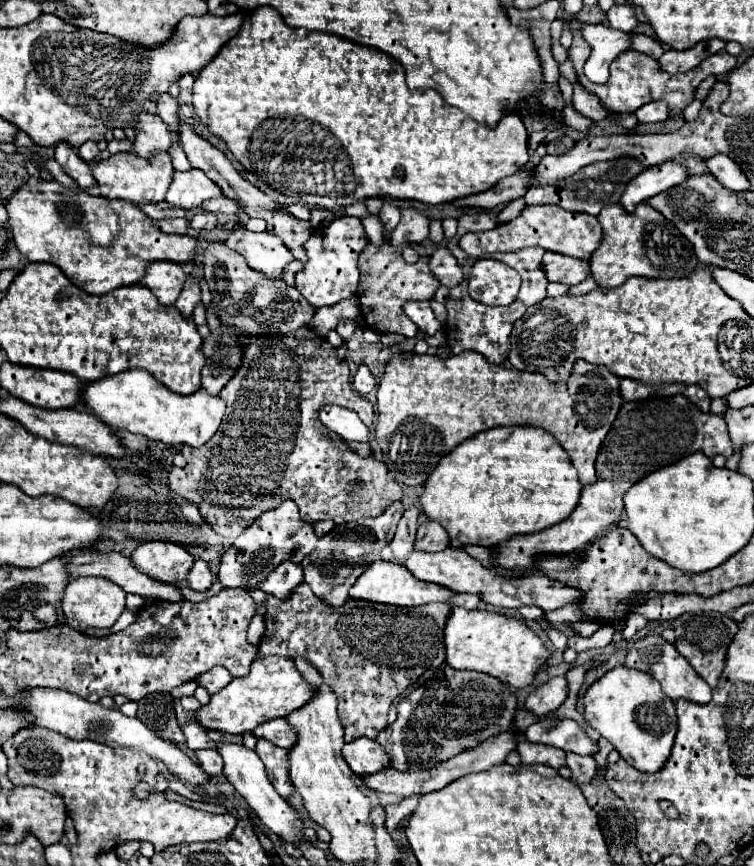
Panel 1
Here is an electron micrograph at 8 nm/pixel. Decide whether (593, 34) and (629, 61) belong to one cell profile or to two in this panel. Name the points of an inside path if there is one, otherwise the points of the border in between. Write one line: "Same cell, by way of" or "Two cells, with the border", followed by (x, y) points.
Two cells, with the border (590, 56), (584, 66), (584, 73), (592, 83), (604, 85), (608, 81), (611, 63), (621, 53), (630, 51), (632, 48)

